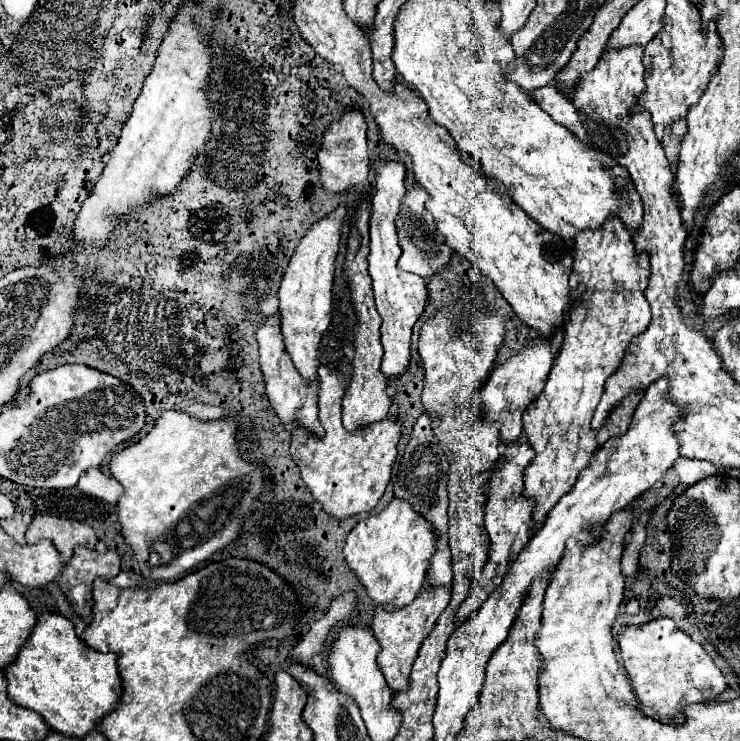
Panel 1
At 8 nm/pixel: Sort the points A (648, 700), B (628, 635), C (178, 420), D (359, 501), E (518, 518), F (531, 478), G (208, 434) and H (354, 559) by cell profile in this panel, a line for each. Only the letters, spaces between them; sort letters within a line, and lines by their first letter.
A B
C G
D
E
F
H

